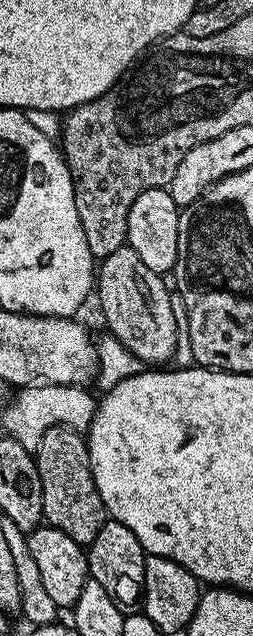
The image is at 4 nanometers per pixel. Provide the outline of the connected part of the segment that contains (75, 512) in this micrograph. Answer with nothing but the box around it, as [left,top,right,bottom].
[34,428,106,544]

